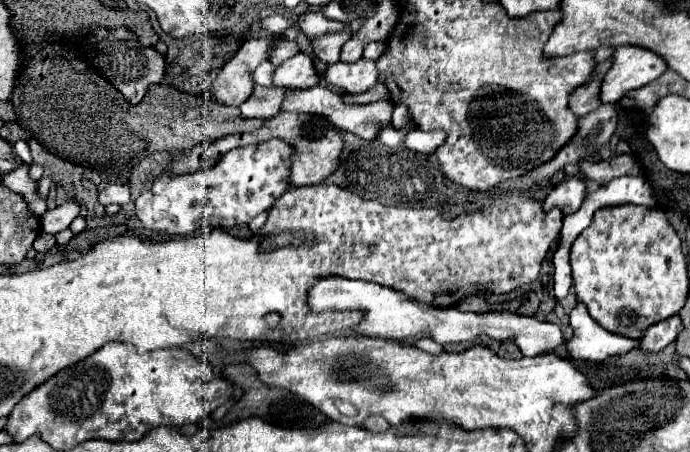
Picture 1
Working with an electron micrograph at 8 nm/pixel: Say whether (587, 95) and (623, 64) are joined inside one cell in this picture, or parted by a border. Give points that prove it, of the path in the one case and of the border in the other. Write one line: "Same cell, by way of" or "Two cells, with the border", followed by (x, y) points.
Two cells, with the border (601, 104), (600, 92), (602, 82), (604, 81), (604, 78), (606, 77), (608, 70), (610, 70), (610, 68), (612, 67), (612, 57)

